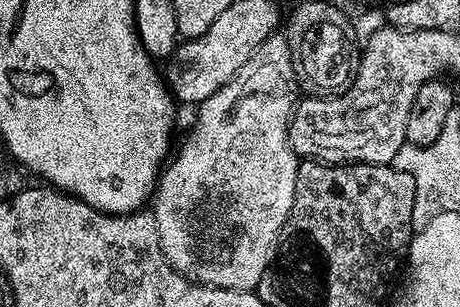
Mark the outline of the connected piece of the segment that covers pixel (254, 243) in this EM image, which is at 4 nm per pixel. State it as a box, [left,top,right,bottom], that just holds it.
[151,35,299,290]

